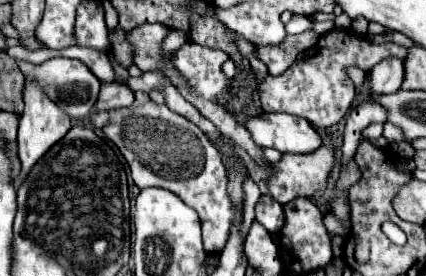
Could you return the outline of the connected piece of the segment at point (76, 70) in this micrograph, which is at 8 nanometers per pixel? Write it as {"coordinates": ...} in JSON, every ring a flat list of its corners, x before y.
{"coordinates":[[50,59,50,61,44,61,40,65,20,61,18,67,30,83,36,83,46,93,46,97,50,97,50,101,54,101,72,119,80,121,80,119,90,117,92,107,94,107,96,97,98,97,100,81,92,75,92,71,82,61,76,61,76,59]]}

